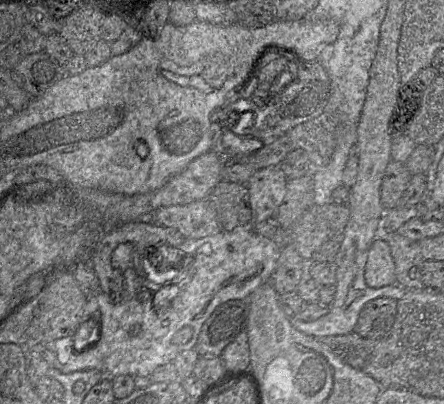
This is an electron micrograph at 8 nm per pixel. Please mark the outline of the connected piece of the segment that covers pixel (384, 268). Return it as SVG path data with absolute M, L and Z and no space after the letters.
M381 235L371 244L364 277L367 285L372 288L396 284L395 263L390 246Z

